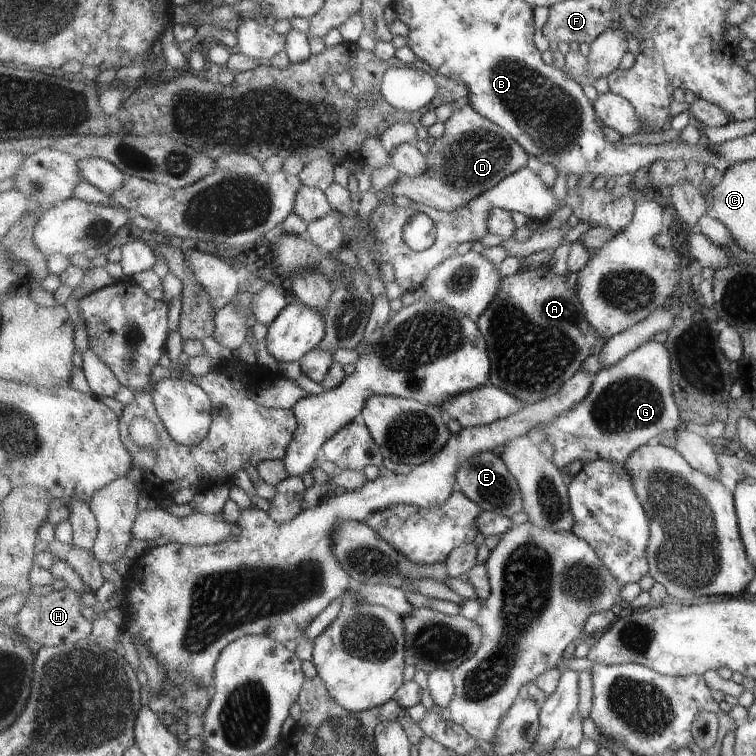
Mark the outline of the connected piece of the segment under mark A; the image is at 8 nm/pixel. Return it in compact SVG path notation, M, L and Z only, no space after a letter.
M548 264L538 269L520 268L515 274L503 277L497 298L489 306L489 312L485 312L485 316L479 320L479 328L485 332L485 340L493 342L491 384L501 390L505 388L513 396L521 398L524 407L561 392L561 388L575 376L583 362L593 354L601 354L607 346L607 340L597 336L596 329L585 316L585 306L577 290L567 286L567 277L567 274L555 274Z

